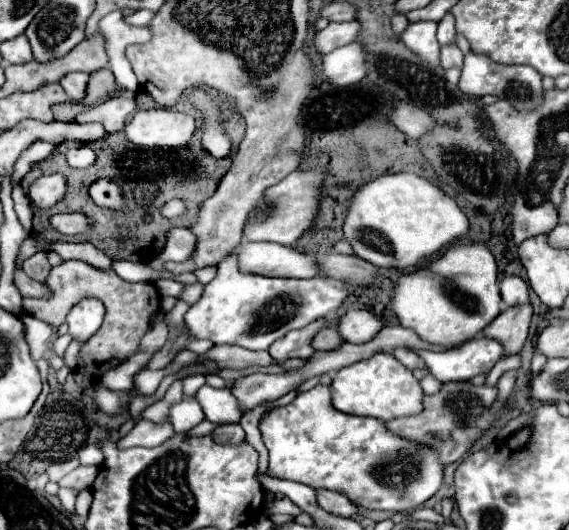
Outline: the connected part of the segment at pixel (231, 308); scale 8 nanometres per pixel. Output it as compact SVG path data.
M228 256L218 264L218 274L206 284L202 298L190 306L184 322L188 332L196 338L206 338L214 344L242 346L248 350L268 350L274 340L282 338L290 330L304 328L338 310L346 296L348 282L344 280L294 280L242 274L236 268L236 258Z

